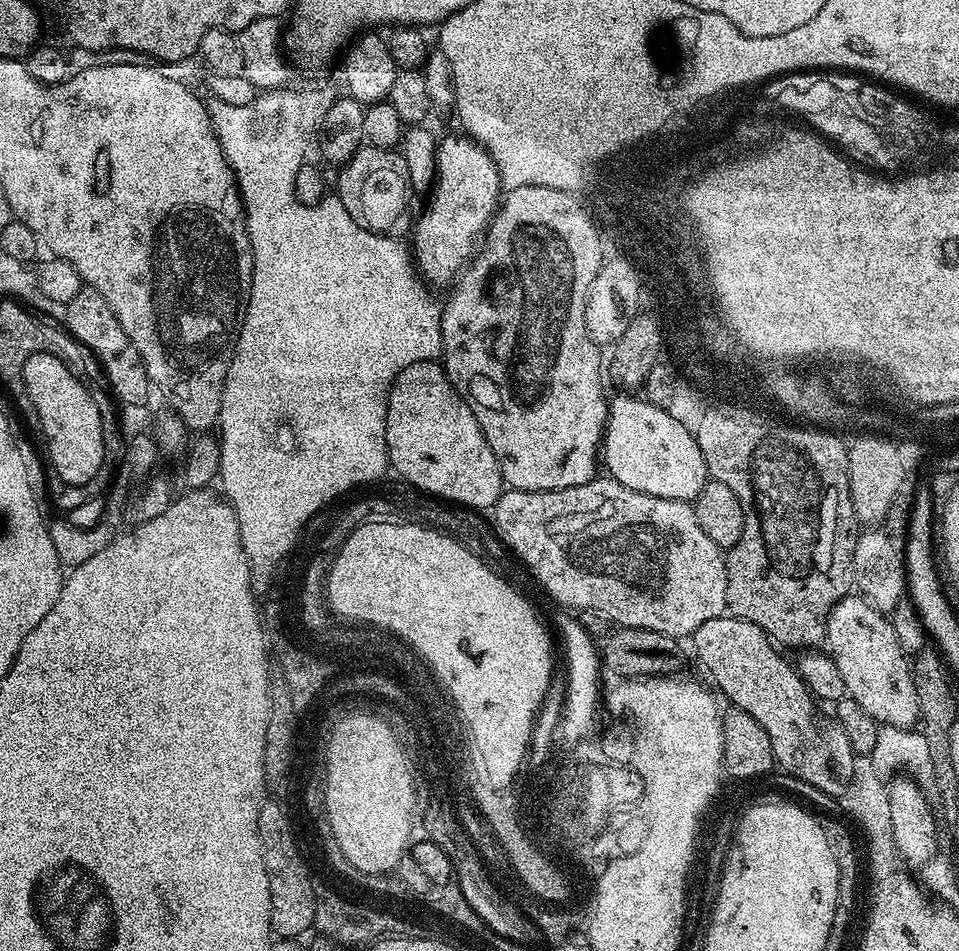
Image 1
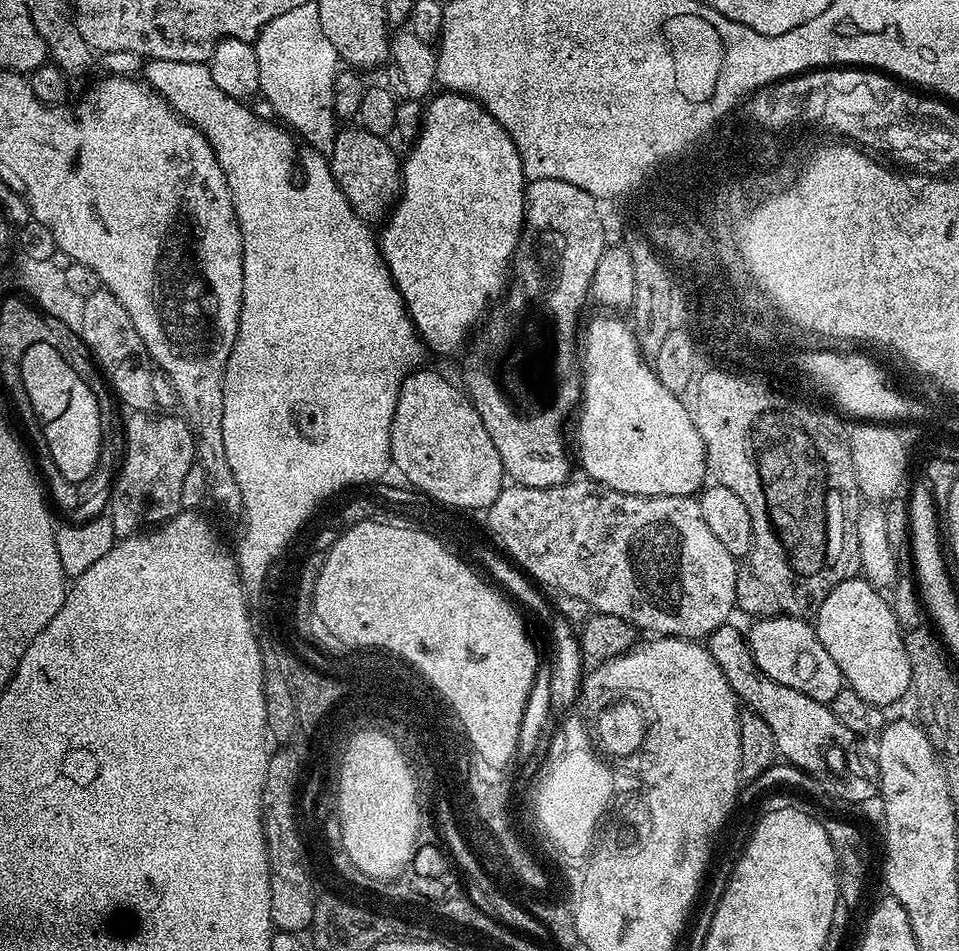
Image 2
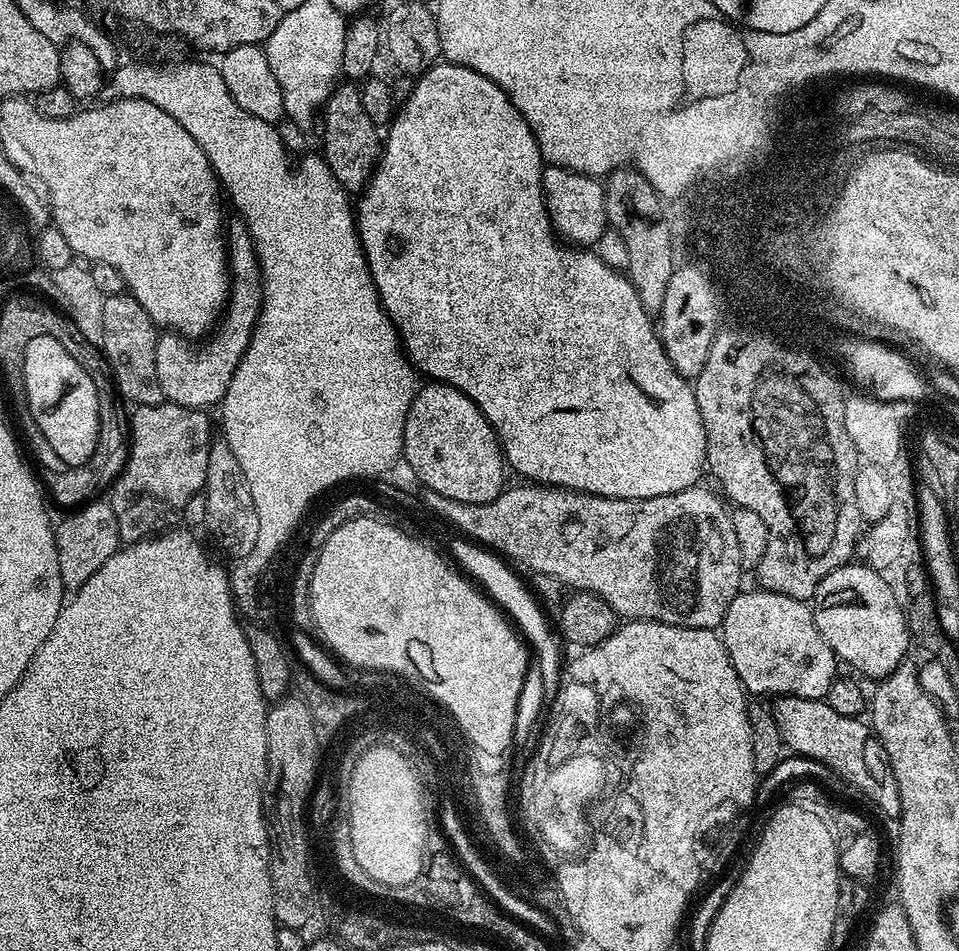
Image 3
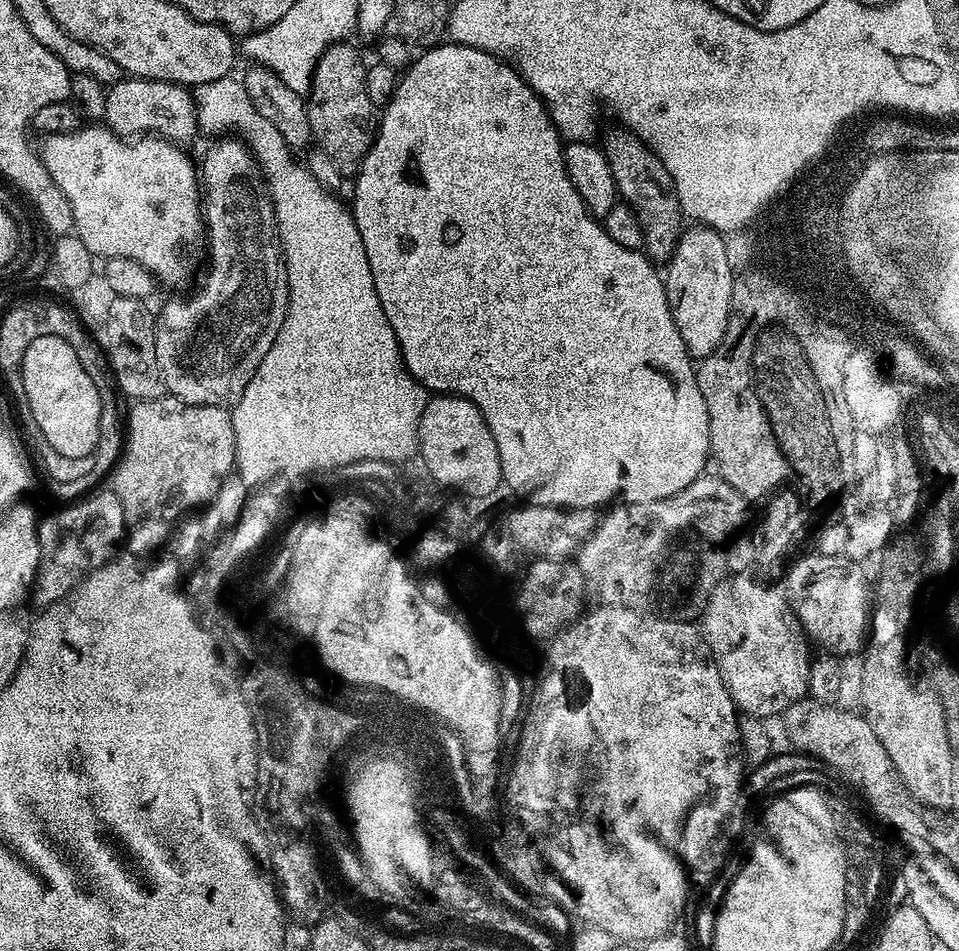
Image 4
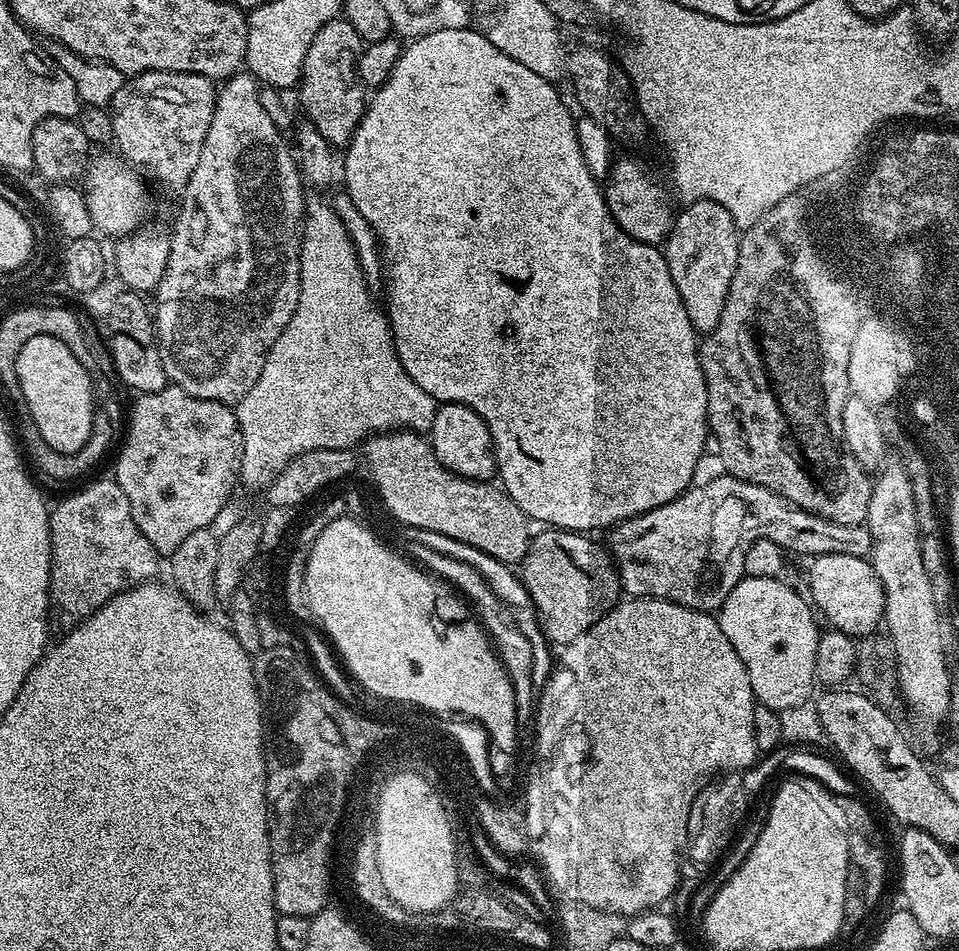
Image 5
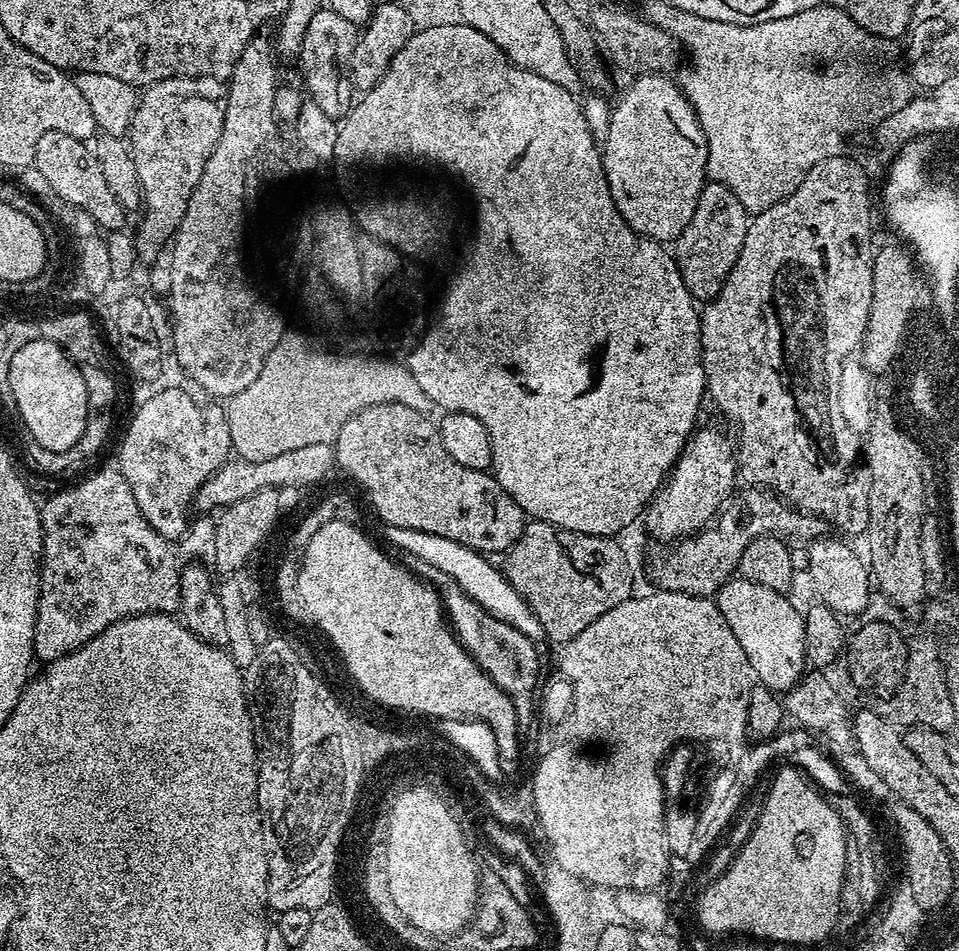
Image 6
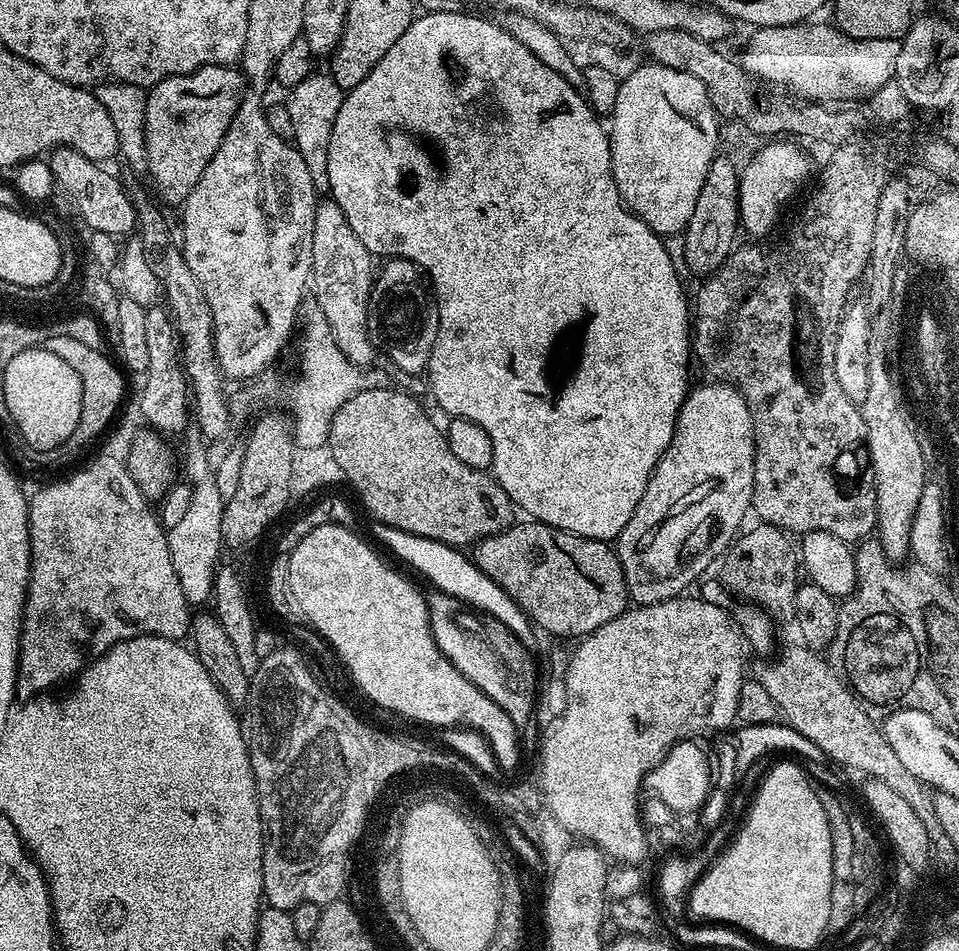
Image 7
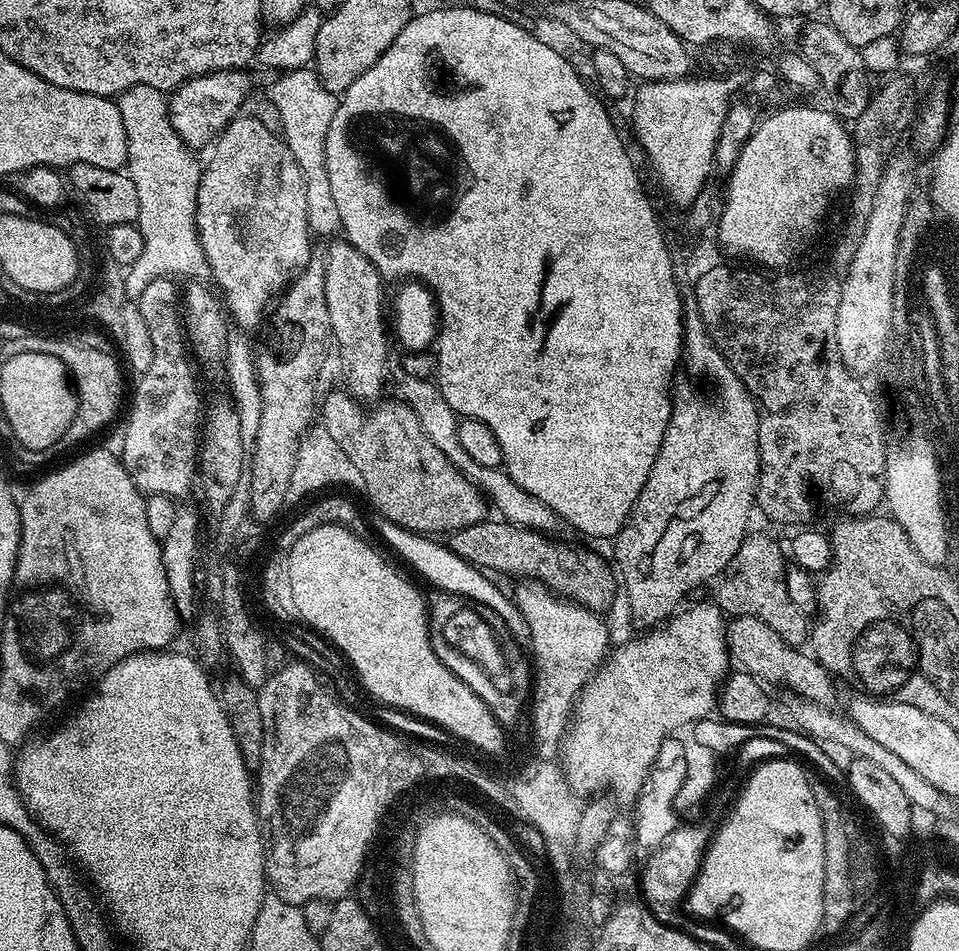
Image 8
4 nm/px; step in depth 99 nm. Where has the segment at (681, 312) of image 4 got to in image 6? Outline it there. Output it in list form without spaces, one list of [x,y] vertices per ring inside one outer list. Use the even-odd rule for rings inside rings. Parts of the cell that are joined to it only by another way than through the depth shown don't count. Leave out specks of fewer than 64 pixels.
[[[713,180],[705,183],[690,222],[674,241],[676,266],[693,299],[704,302],[725,281],[741,253],[749,219],[737,196],[725,184]]]

